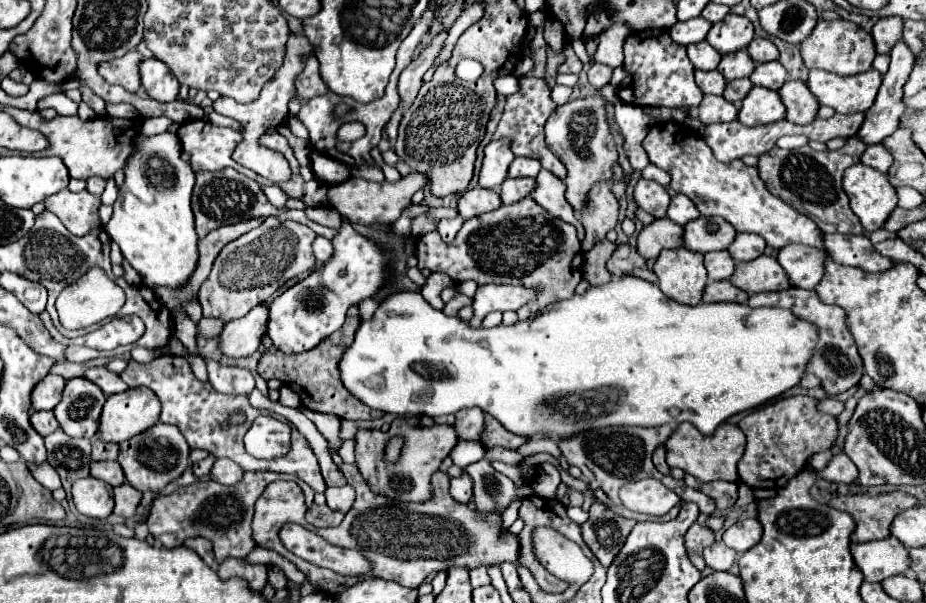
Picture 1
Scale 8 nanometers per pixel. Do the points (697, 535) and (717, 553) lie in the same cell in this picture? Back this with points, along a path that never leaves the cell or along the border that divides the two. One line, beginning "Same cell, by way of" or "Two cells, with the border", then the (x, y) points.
Two cells, with the border (706, 566), (702, 552), (704, 548), (707, 548), (707, 545), (712, 546), (715, 542)

